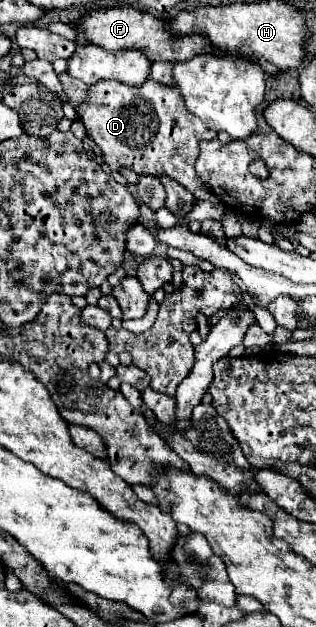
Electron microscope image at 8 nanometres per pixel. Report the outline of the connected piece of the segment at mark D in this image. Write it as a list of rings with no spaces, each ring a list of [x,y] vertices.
[[[102,80],[90,88],[90,98],[82,106],[78,106],[76,112],[80,122],[86,126],[86,134],[90,134],[90,138],[102,150],[102,158],[110,166],[110,170],[130,168],[140,176],[166,174],[170,178],[176,178],[184,188],[188,188],[196,200],[208,200],[212,196],[212,192],[202,186],[202,182],[198,182],[194,164],[198,158],[198,142],[216,138],[216,132],[206,128],[194,114],[190,114],[190,110],[186,110],[182,98],[178,98],[178,90],[162,86],[154,80],[146,80],[142,86],[128,86],[114,80]]]

